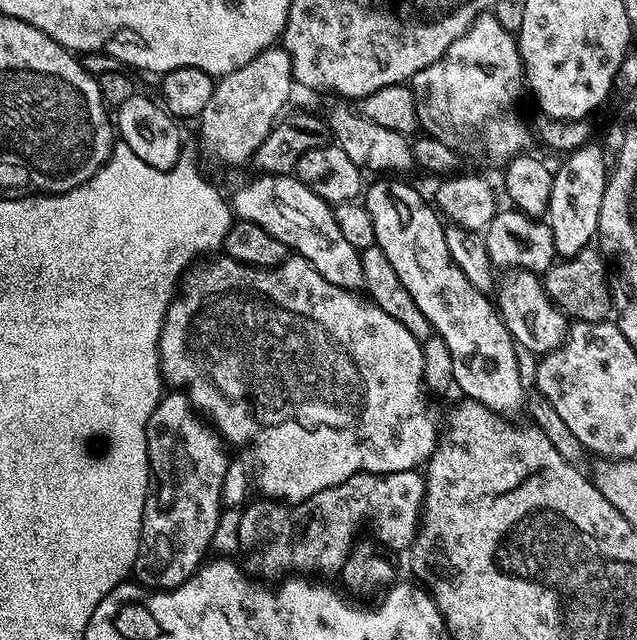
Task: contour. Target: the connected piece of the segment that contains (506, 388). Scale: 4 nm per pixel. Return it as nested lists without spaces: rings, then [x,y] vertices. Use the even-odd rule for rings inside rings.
[[[386,176],[382,182],[376,182],[365,189],[362,194],[362,205],[368,210],[370,220],[374,224],[376,245],[386,252],[386,260],[394,272],[398,272],[398,280],[406,284],[406,292],[414,296],[414,304],[422,308],[422,316],[431,324],[437,337],[446,340],[446,348],[450,348],[450,356],[454,360],[454,376],[452,381],[455,389],[461,390],[464,398],[472,398],[478,404],[490,408],[495,414],[516,416],[525,409],[526,389],[520,383],[520,358],[518,347],[512,333],[504,327],[504,320],[500,317],[493,299],[487,293],[474,288],[454,260],[446,246],[444,235],[446,226],[441,215],[434,209],[433,203],[423,198],[412,186],[404,182],[395,182],[395,177]]]

